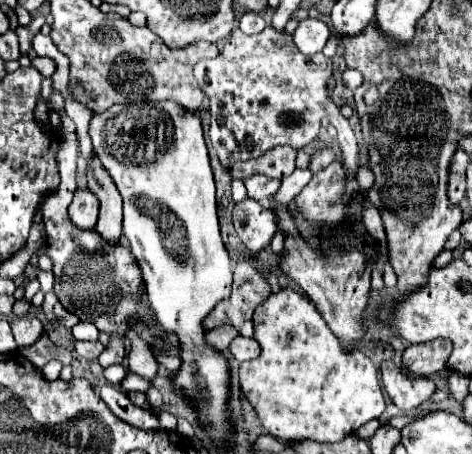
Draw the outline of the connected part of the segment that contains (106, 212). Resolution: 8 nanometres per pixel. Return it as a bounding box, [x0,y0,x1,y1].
[87,154,123,244]

